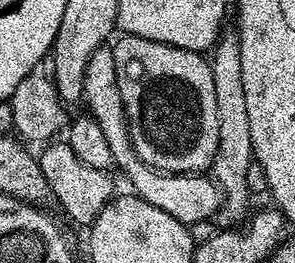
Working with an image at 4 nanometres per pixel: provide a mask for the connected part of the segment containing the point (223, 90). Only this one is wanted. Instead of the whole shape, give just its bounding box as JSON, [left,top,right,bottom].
[209,30,255,225]

